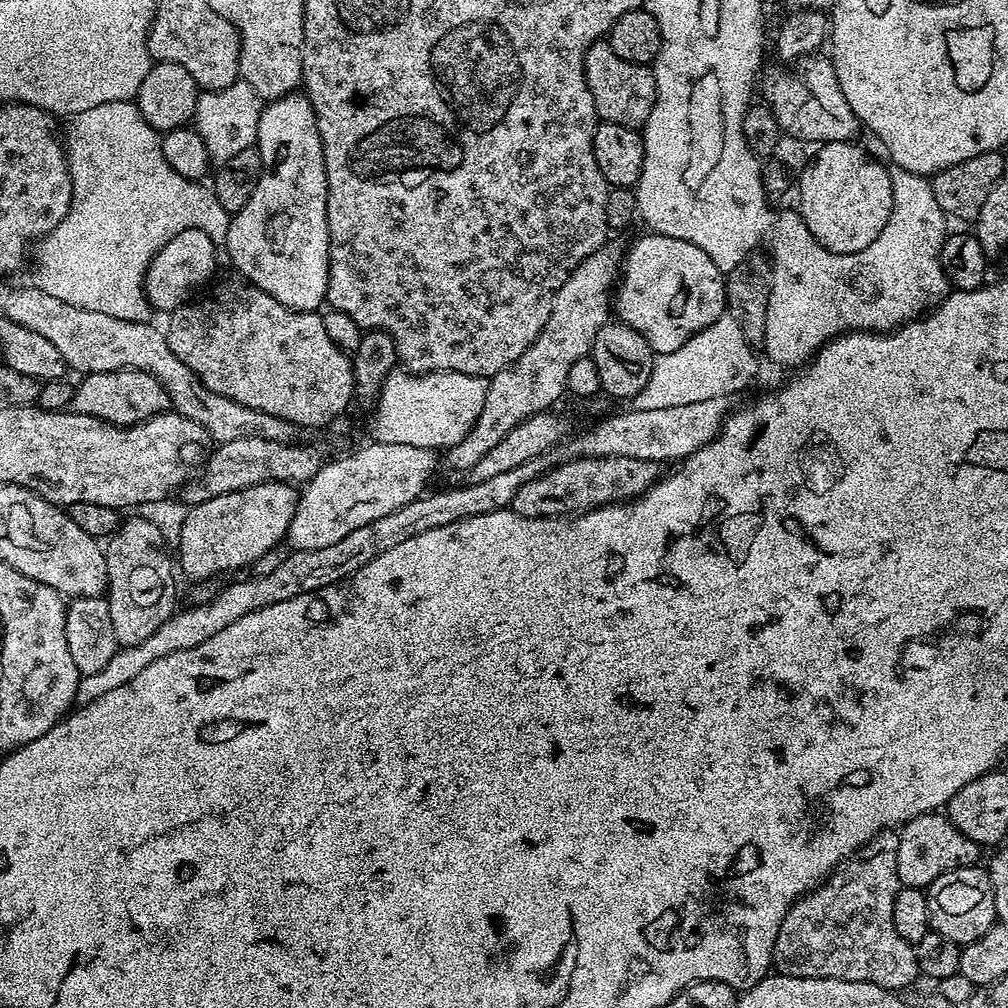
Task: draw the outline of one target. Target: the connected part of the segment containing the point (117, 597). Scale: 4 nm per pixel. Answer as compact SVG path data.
M136 516L133 520L125 519L120 529L112 536L107 537L104 548L106 558L106 570L108 571L108 591L106 599L109 604L111 625L114 626L114 638L119 647L129 648L138 646L171 618L173 612L177 611L176 604L176 576L174 571L174 560L160 549L160 528L152 520L143 520Z

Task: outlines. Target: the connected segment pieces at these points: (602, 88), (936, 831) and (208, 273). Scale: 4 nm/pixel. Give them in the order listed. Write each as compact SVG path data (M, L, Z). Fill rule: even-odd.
M607 39L598 40L586 50L584 59L586 82L594 98L597 117L603 122L614 122L637 130L643 129L650 118L650 110L656 101L656 74L649 65L626 62L618 58Z
M939 811L927 812L918 818L906 821L899 829L898 878L903 887L926 890L932 885L934 878L942 878L942 874L946 874L950 870L979 865L981 863L980 852L982 852L981 845L975 844L970 838L966 838L966 834L962 834L962 830L958 830L958 826L954 826L948 821L947 815L941 814Z
M182 230L182 234L174 234L174 238L170 238L170 242L166 242L158 254L154 254L148 275L144 277L144 295L148 297L148 303L157 313L163 314L171 314L180 304L188 303L194 294L199 293L213 279L216 252L218 245L210 242L202 230Z

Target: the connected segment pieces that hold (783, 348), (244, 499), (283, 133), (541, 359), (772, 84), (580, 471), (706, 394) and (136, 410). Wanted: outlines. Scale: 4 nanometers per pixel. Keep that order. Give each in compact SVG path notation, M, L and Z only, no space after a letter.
M892 164L888 168L888 173L892 179L892 187L894 195L892 197L892 213L886 222L886 226L882 226L882 234L878 234L878 238L874 238L874 242L870 242L870 246L866 246L866 250L858 250L854 254L838 254L826 250L826 246L822 246L814 238L814 234L810 234L810 230L806 226L806 222L801 218L799 211L784 212L780 216L780 240L776 240L772 244L772 252L770 251L770 259L772 261L772 285L770 286L770 302L766 306L766 334L764 335L764 343L762 351L769 356L776 364L781 364L784 368L799 369L808 363L828 341L833 340L836 336L843 336L845 332L890 332L894 328L901 328L902 325L908 324L912 320L918 320L929 310L937 307L940 301L948 295L950 285L946 274L942 270L942 262L940 255L942 254L942 246L946 239L946 231L944 232L944 223L946 217L942 206L938 206L938 198L934 198L934 190L932 189L932 181L927 176L919 176L910 170L902 170L902 166Z
M266 480L191 505L180 524L179 571L184 571L192 580L208 580L231 568L252 566L262 554L275 549L287 537L297 499L297 489L288 481Z
M297 90L286 94L277 100L269 100L260 109L258 118L258 134L256 135L255 148L259 150L260 157L265 169L258 178L258 186L254 186L254 194L250 194L250 202L242 206L242 210L231 213L232 221L230 230L226 234L226 242L223 247L228 251L228 256L232 259L232 264L239 275L245 276L254 286L266 290L270 298L278 298L282 306L292 308L295 312L315 312L325 303L328 294L328 223L326 222L326 166L324 165L324 155L322 154L322 138L318 134L318 122L314 114L314 106L308 100L303 91Z
M615 242L604 244L594 254L590 254L590 258L583 260L570 274L570 278L566 278L566 282L562 282L562 290L558 290L554 298L546 326L513 364L490 377L486 402L482 402L482 414L478 414L466 438L443 453L443 463L445 460L454 471L467 474L470 466L474 466L474 462L483 458L493 446L498 446L498 442L502 442L502 438L506 438L514 426L529 420L534 414L549 411L566 396L566 378L574 362L591 353L598 330L609 323L614 308L614 289L622 275L625 255L625 245Z
M813 54L806 56L802 60L795 61L794 67L796 68L793 72L783 72L782 69L776 68L773 72L765 71L762 76L762 84L764 80L764 96L762 96L763 103L768 105L768 109L774 114L774 118L778 118L778 126L780 127L781 133L785 137L793 136L796 140L817 140L817 145L823 146L826 144L833 144L834 142L848 142L853 139L852 136L856 131L861 131L862 125L860 119L854 114L854 110L850 110L850 102L846 102L846 94L842 94L842 86L838 86L838 74L834 70L831 59L824 54Z
M583 456L518 486L518 494L514 494L510 507L523 516L566 516L589 512L591 508L636 499L656 483L661 472L661 465L642 458Z
M735 315L719 316L710 326L691 336L682 346L678 346L678 350L661 352L653 359L650 379L634 397L634 407L638 410L662 410L669 406L687 406L690 402L702 402L705 398L735 397L735 392L742 391L755 378L756 371L760 368L756 352L757 349L748 341L746 334L742 334L742 326Z
M133 368L113 372L89 372L81 380L84 381L76 384L76 393L70 405L71 411L93 416L103 420L105 424L117 424L120 428L129 428L131 424L148 420L157 412L169 411L166 390L145 372Z

